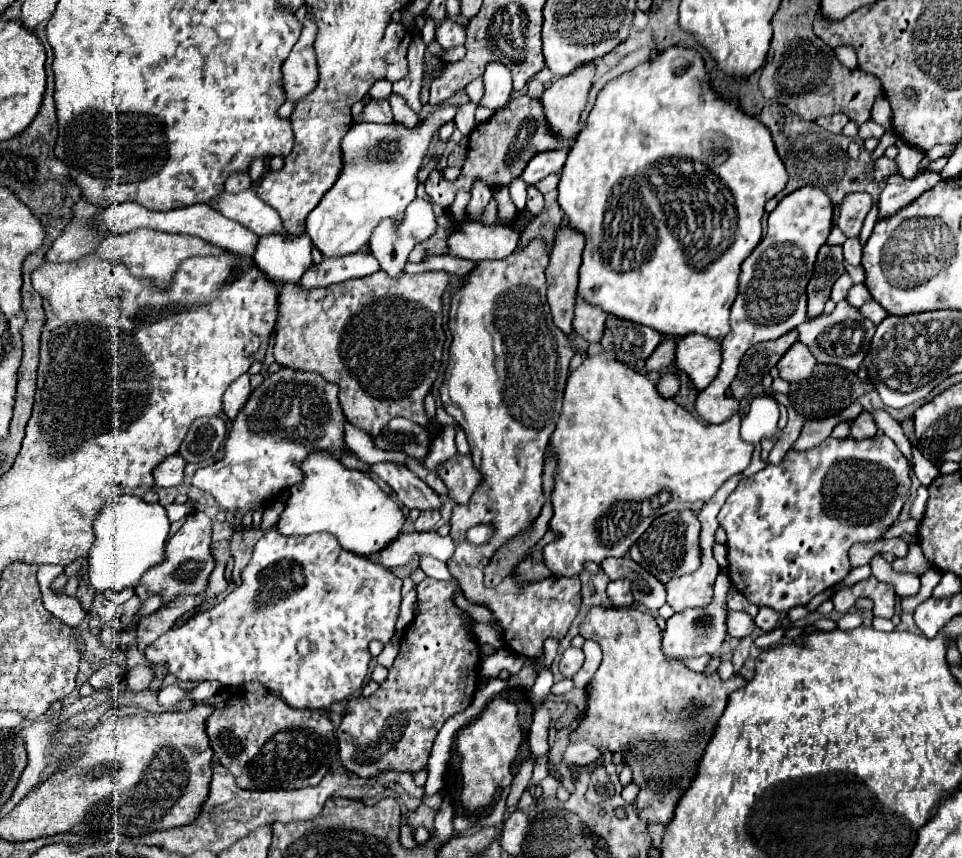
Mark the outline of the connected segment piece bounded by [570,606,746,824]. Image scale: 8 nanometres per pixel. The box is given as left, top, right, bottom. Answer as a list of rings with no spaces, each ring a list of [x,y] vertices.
[[[592,606],[586,614],[586,618],[580,622],[580,636],[584,638],[592,638],[600,644],[602,648],[602,662],[600,662],[600,668],[596,670],[592,682],[586,686],[586,692],[588,692],[588,710],[584,714],[584,718],[580,720],[580,726],[578,730],[572,732],[570,736],[570,742],[590,742],[590,744],[596,744],[596,748],[600,748],[602,752],[628,752],[626,756],[626,762],[630,762],[630,768],[634,772],[634,782],[640,784],[640,794],[636,798],[636,806],[638,806],[638,814],[644,822],[658,822],[658,824],[668,824],[674,816],[674,808],[676,808],[676,802],[678,802],[678,796],[690,786],[694,774],[696,774],[696,768],[698,768],[698,762],[700,762],[700,756],[704,754],[704,748],[706,744],[710,742],[712,738],[712,732],[714,732],[714,726],[718,722],[718,716],[724,712],[726,708],[726,702],[728,702],[728,694],[734,692],[736,688],[744,686],[746,682],[738,676],[732,676],[730,680],[720,680],[720,676],[714,672],[712,676],[704,676],[704,674],[698,674],[698,672],[692,672],[690,668],[686,668],[682,662],[678,660],[668,660],[662,652],[662,630],[658,628],[656,620],[650,616],[650,614],[642,614],[640,610],[634,610],[634,608],[604,608],[604,606]]]

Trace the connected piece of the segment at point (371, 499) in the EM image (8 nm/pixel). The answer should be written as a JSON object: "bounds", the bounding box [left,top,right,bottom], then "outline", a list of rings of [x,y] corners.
{"bounds":[278,452,406,556],"outline":[[[310,452],[302,466],[304,478],[292,486],[286,508],[280,514],[278,532],[284,536],[304,536],[314,532],[332,532],[340,544],[362,556],[372,556],[390,546],[402,532],[406,516],[382,488],[360,470],[346,468],[340,460],[326,452]]]}

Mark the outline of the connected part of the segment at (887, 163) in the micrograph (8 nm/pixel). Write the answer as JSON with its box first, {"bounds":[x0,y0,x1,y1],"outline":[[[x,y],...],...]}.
{"bounds":[874,156,900,182],"outline":[[[886,156],[878,158],[876,164],[874,164],[874,182],[880,182],[880,180],[886,180],[888,176],[892,174],[900,174],[898,172],[898,164]]]}

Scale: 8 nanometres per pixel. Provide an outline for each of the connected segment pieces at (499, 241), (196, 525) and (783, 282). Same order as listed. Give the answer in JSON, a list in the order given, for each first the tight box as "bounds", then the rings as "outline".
[{"bounds":[448,220,520,262],"outline":[[[464,220],[464,224],[448,238],[448,254],[474,262],[502,260],[516,250],[518,238],[520,234],[508,226],[482,226]]]},{"bounds":[136,512,216,606],"outline":[[[192,512],[186,518],[184,526],[168,540],[164,560],[150,568],[146,576],[142,576],[140,584],[136,586],[136,596],[140,600],[146,600],[154,594],[160,594],[164,606],[168,606],[178,596],[202,594],[208,588],[210,574],[216,566],[214,556],[210,554],[210,542],[212,542],[212,518],[206,516],[204,512]]]},{"bounds":[696,188,834,424],"outline":[[[800,188],[800,190],[792,192],[768,216],[766,236],[762,238],[758,248],[748,256],[748,260],[744,260],[744,264],[742,264],[740,292],[738,292],[738,298],[736,298],[736,302],[732,306],[732,312],[730,312],[732,330],[722,340],[722,366],[720,366],[720,372],[714,378],[714,382],[696,396],[696,410],[698,410],[700,416],[704,416],[704,420],[708,420],[712,424],[720,424],[720,422],[726,422],[730,416],[734,416],[738,412],[738,400],[726,396],[726,388],[730,386],[730,382],[736,376],[736,368],[740,364],[740,358],[744,356],[744,352],[752,344],[758,344],[758,342],[764,342],[764,340],[776,340],[784,332],[790,332],[792,328],[800,326],[806,320],[806,284],[812,276],[816,254],[818,254],[820,246],[826,244],[826,238],[832,230],[832,218],[834,218],[834,204],[832,204],[830,196],[820,188]]]}]

